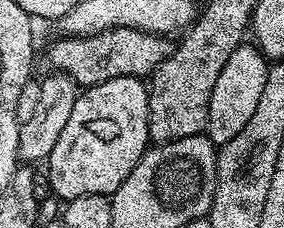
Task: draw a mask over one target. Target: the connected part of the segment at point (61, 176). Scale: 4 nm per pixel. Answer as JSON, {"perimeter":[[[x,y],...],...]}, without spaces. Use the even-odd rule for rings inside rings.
{"perimeter":[[[115,77],[87,86],[77,96],[66,128],[46,159],[49,190],[64,203],[82,195],[111,195],[149,145],[148,85],[141,78]]]}

